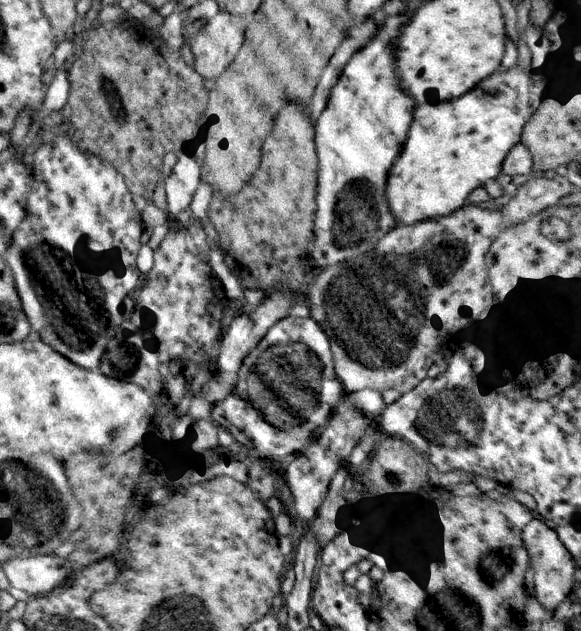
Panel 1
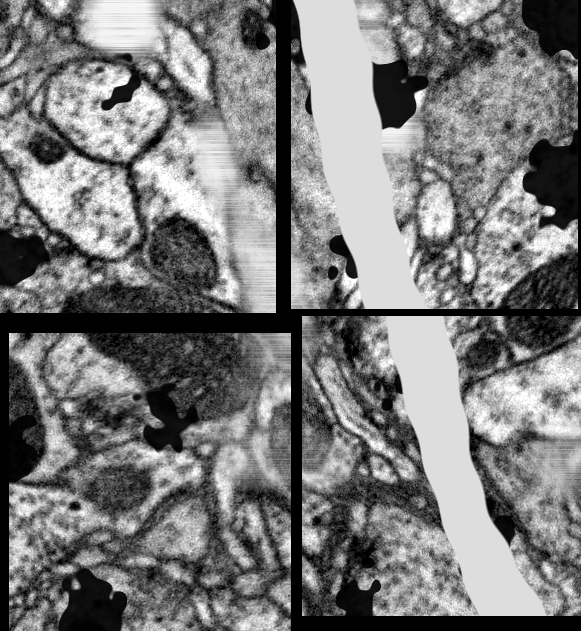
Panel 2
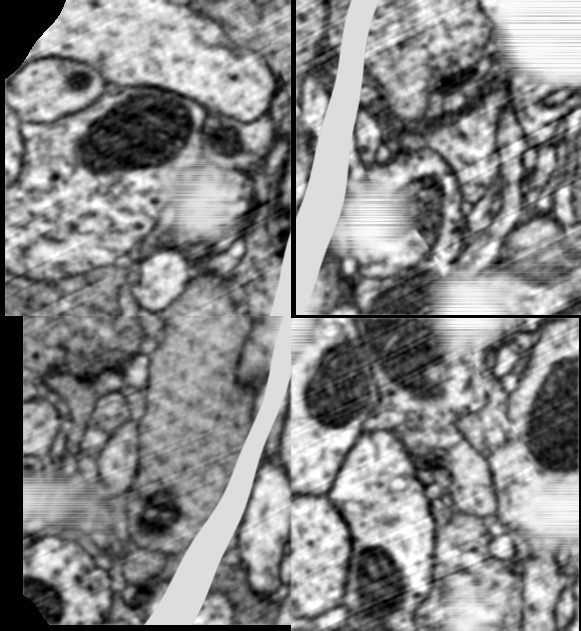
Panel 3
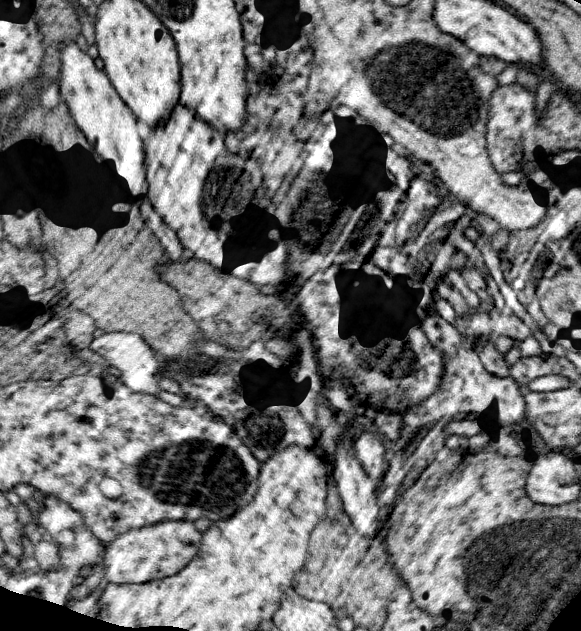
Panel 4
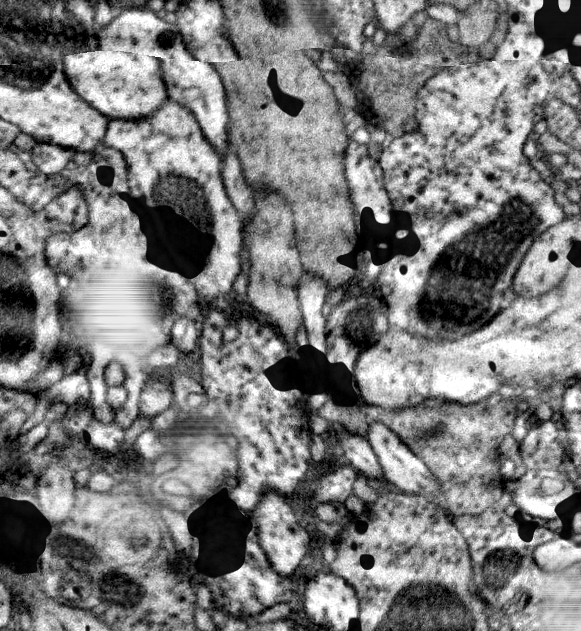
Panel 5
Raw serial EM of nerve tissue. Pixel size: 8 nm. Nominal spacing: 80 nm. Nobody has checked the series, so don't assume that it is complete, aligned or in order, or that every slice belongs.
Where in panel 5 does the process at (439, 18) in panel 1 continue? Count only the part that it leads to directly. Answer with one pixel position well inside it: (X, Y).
(107, 68)

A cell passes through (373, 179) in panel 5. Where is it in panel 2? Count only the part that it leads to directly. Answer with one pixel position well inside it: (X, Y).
(436, 215)

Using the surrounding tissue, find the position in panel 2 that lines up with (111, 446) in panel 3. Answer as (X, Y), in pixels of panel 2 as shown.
(386, 40)

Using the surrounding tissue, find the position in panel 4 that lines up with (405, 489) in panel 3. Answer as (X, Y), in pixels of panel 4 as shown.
(236, 62)

